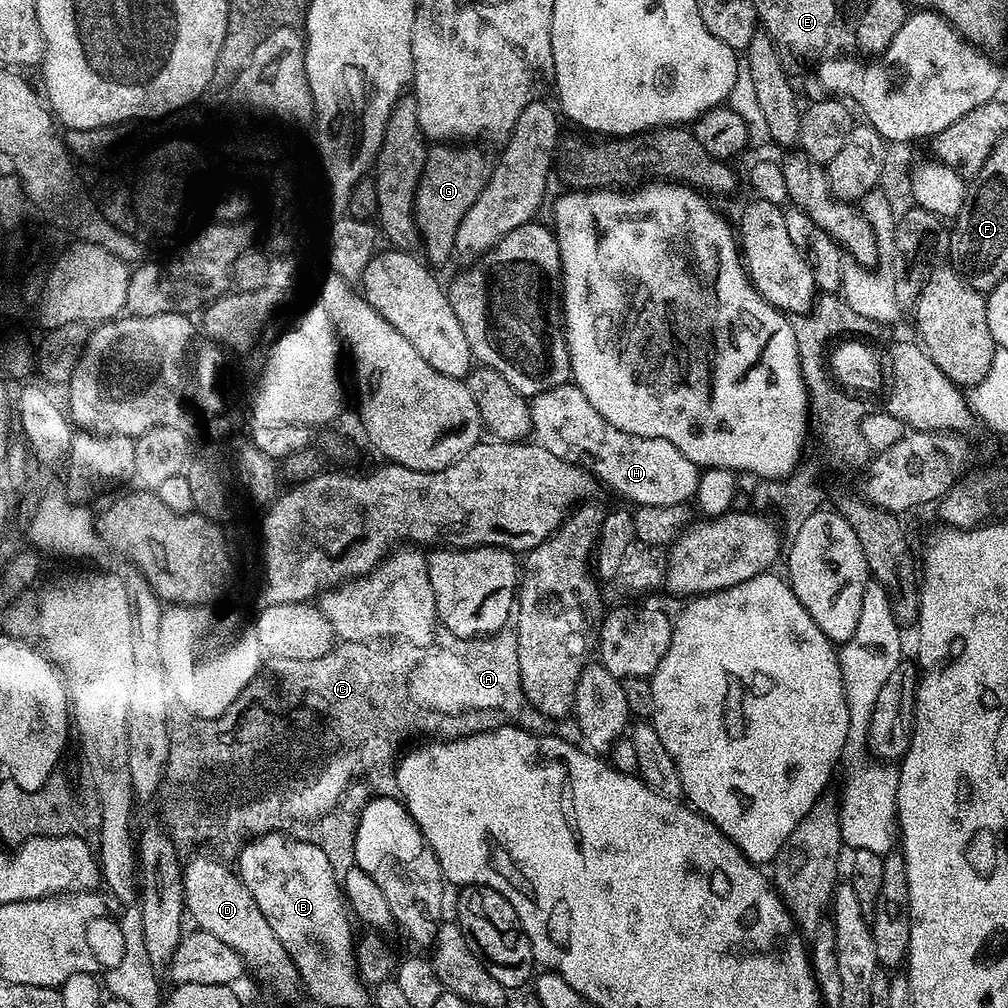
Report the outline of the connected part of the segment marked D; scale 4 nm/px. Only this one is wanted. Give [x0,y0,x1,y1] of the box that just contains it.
[183,856,301,996]

